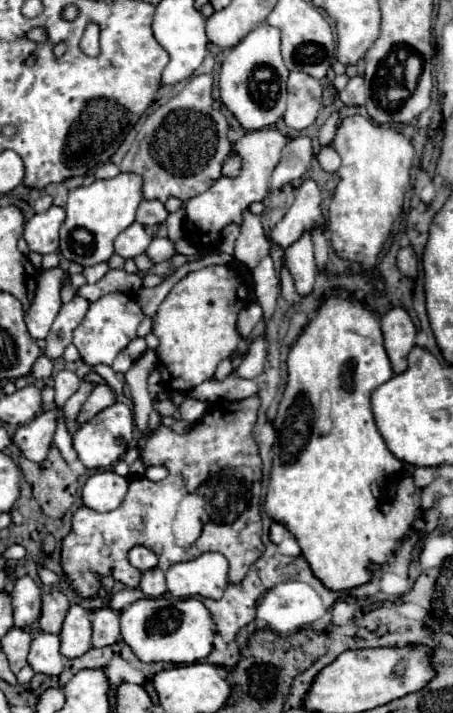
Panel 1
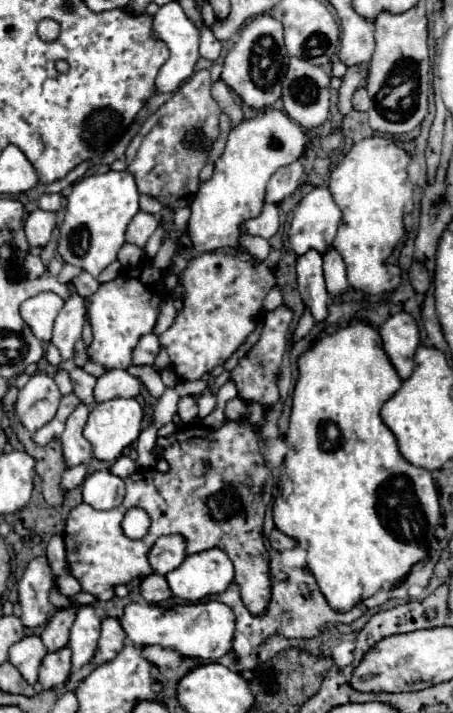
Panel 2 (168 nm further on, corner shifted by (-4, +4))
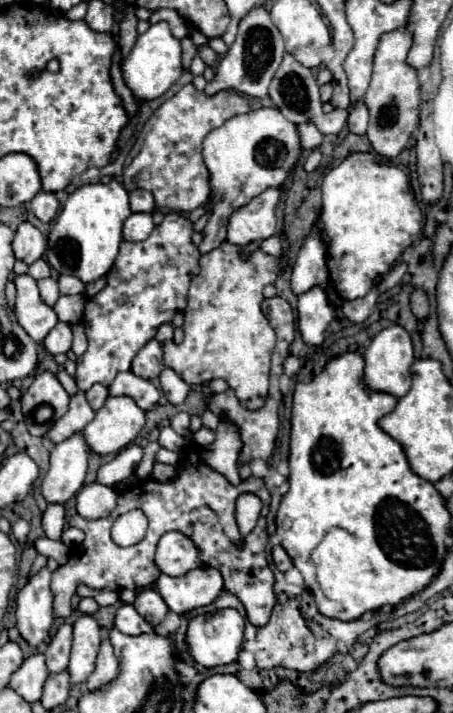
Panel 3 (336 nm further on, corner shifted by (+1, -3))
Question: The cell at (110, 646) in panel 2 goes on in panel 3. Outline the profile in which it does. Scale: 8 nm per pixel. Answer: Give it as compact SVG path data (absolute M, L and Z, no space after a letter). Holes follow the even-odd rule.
M104 638L100 644L100 650L98 650L98 656L96 656L94 672L88 676L86 686L88 686L88 690L96 690L96 688L108 684L110 680L114 680L116 674L118 674L118 660L112 652L110 640Z

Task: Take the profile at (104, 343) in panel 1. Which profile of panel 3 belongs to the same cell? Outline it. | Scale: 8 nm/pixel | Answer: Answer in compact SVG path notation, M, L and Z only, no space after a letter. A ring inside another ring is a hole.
M168 212L164 222L154 228L154 232L142 240L142 242L122 242L120 254L114 262L114 268L108 272L106 288L100 290L96 296L88 298L82 326L88 336L88 350L76 360L78 372L76 372L76 384L84 392L92 384L112 384L114 376L122 370L130 370L130 362L136 356L136 352L154 338L160 324L172 322L172 316L176 310L184 310L186 306L186 292L190 286L190 276L198 272L198 258L200 252L192 244L192 222L188 222L186 216Z

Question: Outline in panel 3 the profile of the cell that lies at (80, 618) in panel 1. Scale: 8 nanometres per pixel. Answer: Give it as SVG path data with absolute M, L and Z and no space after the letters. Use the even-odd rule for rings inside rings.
M80 616L74 622L74 638L72 638L72 652L70 652L70 684L84 682L90 672L94 670L94 660L98 654L100 640L104 630L92 616Z

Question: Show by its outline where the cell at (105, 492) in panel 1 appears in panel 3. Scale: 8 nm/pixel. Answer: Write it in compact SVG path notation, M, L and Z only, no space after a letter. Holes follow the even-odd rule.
M88 484L76 494L76 510L82 518L106 518L116 508L116 490L104 484Z

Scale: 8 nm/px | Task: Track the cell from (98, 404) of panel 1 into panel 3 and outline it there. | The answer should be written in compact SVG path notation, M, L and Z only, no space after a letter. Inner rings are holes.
M118 372L114 382L108 386L110 396L128 396L132 398L142 410L152 408L158 402L158 388L140 376L134 376L132 372Z

